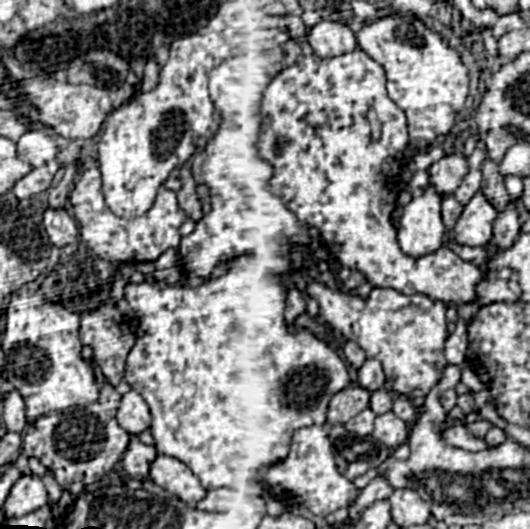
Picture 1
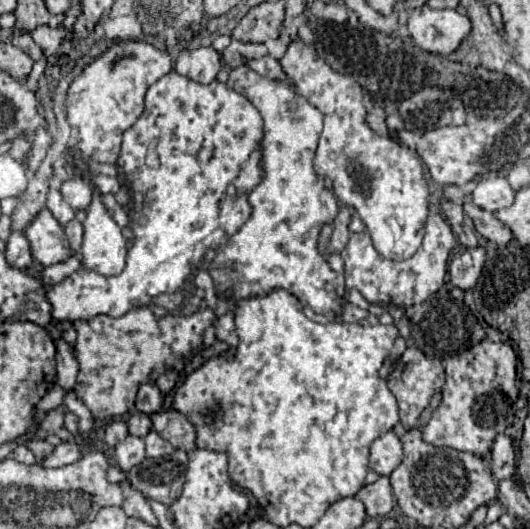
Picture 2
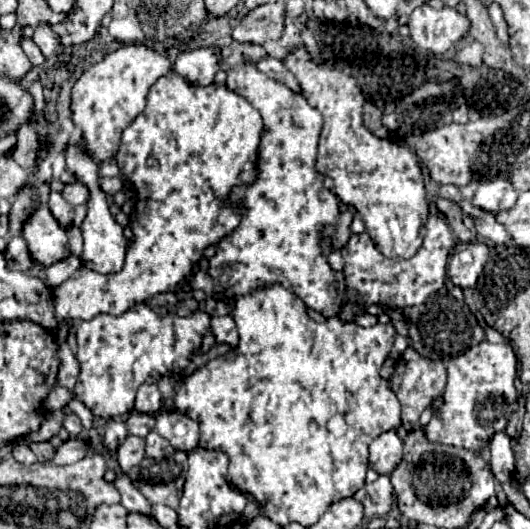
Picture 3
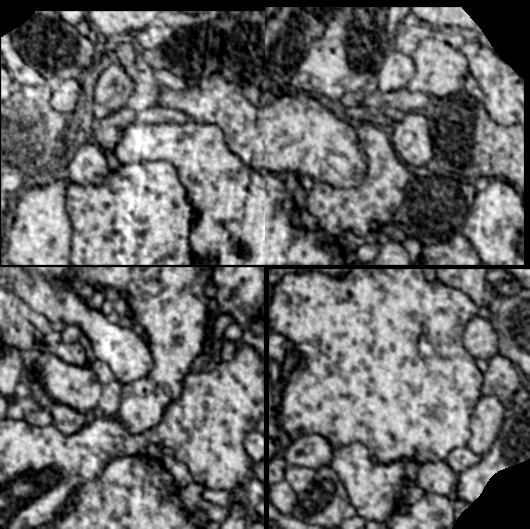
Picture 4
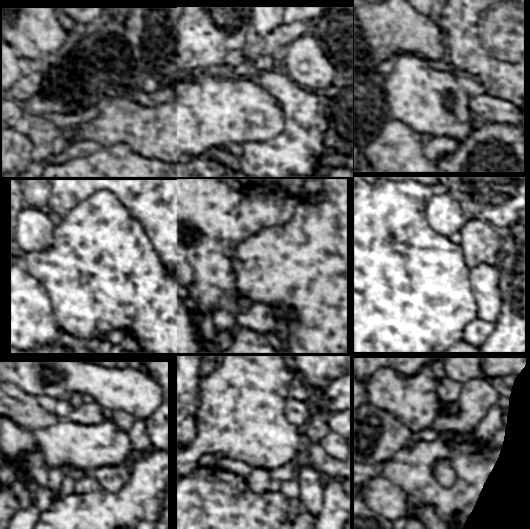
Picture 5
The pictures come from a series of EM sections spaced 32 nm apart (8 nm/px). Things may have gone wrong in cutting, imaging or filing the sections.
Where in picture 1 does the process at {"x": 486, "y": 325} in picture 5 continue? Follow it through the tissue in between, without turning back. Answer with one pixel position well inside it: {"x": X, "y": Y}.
{"x": 217, "y": 500}

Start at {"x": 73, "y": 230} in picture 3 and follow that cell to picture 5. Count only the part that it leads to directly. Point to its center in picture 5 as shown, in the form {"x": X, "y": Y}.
{"x": 124, "y": 420}

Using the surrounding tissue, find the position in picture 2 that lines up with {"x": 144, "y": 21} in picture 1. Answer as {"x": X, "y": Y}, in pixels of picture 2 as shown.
{"x": 387, "y": 62}

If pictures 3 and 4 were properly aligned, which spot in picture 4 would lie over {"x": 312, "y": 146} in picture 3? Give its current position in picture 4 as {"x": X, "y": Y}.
{"x": 227, "y": 153}

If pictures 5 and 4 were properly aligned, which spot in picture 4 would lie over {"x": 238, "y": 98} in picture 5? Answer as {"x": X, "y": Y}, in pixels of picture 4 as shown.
{"x": 334, "y": 138}

